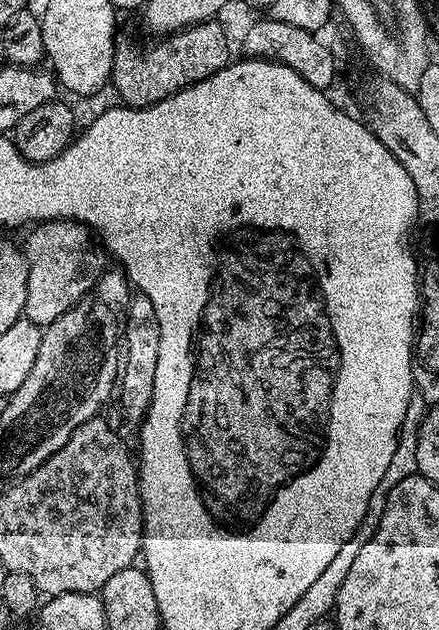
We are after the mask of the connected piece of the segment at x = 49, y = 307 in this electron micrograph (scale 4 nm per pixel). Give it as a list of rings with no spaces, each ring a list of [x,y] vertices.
[[[45,221],[34,224],[29,231],[29,238],[26,239],[25,245],[23,244],[27,263],[27,301],[23,317],[26,321],[44,327],[55,323],[55,319],[71,311],[85,294],[93,292],[93,286],[97,284],[102,273],[106,272],[107,257],[99,248],[94,234],[77,221]]]

